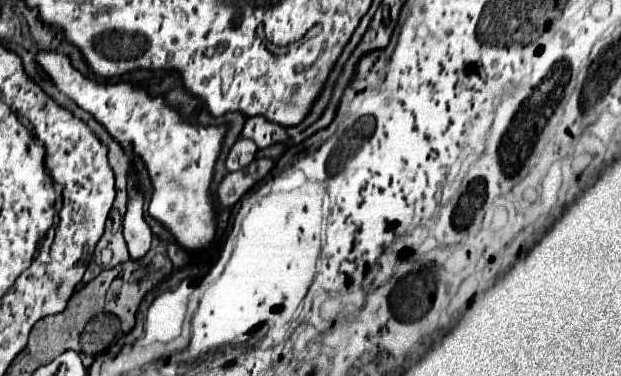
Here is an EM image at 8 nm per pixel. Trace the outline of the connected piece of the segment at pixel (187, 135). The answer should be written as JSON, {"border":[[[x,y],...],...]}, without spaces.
{"border":[[[39,50],[35,62],[53,78],[57,90],[67,94],[81,110],[89,112],[105,126],[127,154],[137,154],[143,160],[153,186],[149,216],[173,232],[177,244],[187,252],[207,248],[217,228],[211,182],[227,126],[189,124],[181,118],[177,108],[165,104],[163,96],[150,96],[131,82],[98,84],[75,70],[67,54]]]}

